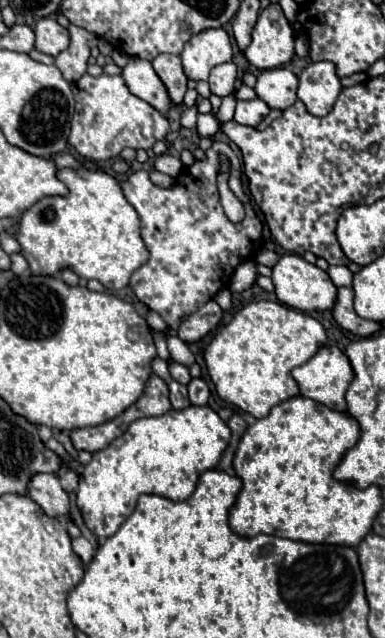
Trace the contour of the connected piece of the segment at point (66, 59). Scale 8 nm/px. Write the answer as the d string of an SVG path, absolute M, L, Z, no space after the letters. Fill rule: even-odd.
M73 24L69 26L69 34L71 34L71 44L69 44L67 52L61 52L55 58L55 66L61 70L61 74L67 82L77 82L87 72L89 42L91 42L91 46L97 44L97 36L93 36L91 32L85 32L83 28L77 28Z

